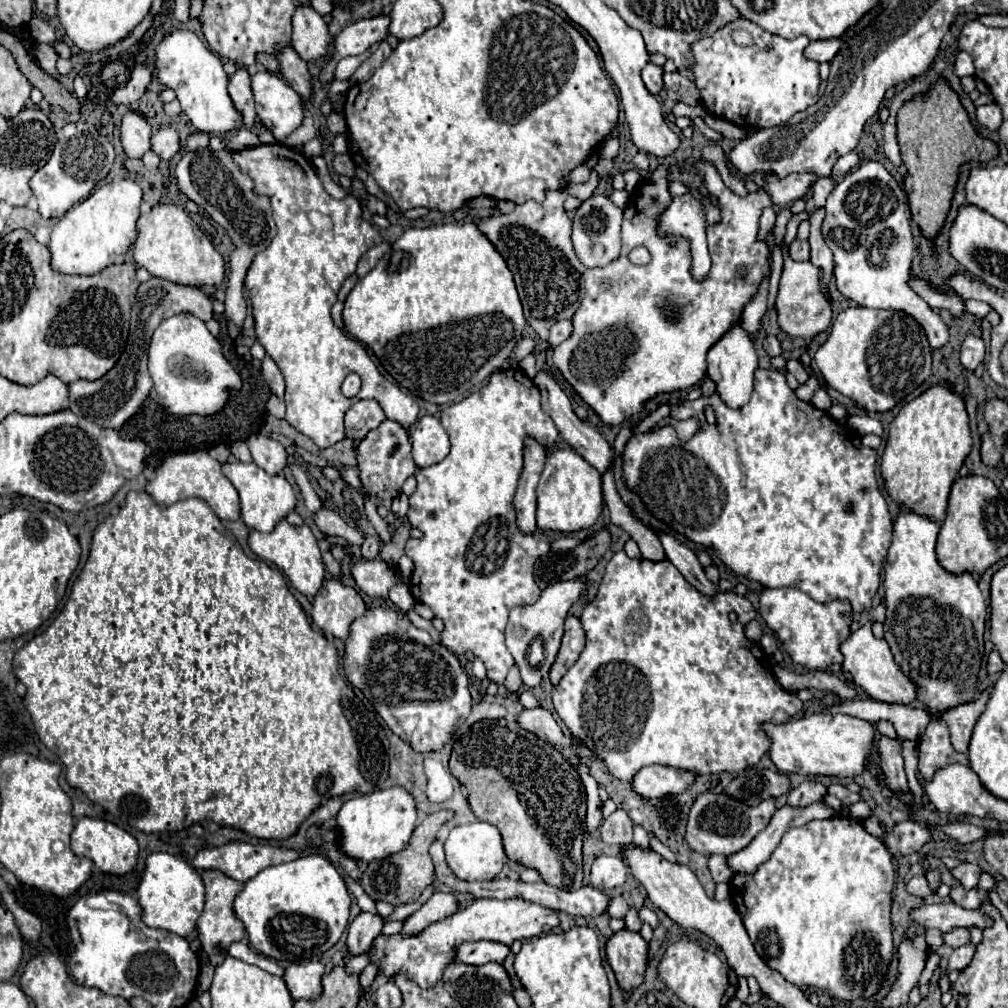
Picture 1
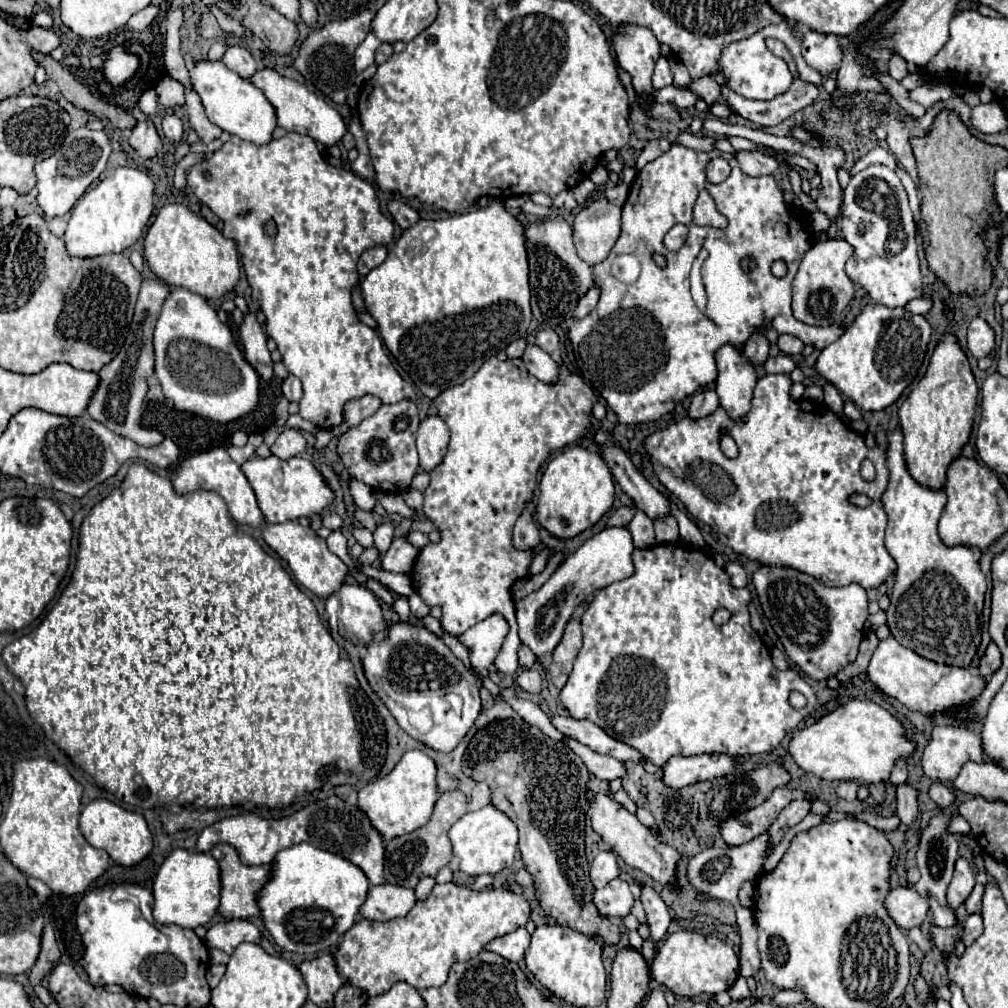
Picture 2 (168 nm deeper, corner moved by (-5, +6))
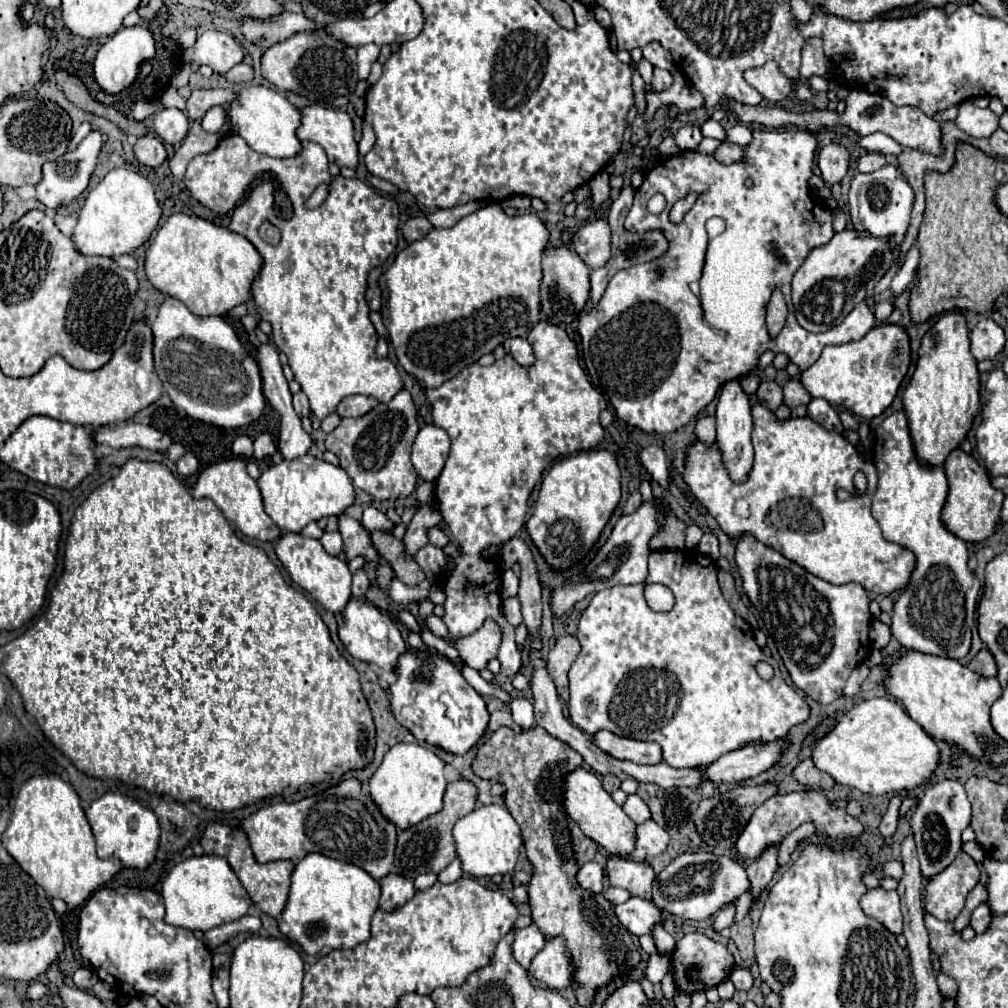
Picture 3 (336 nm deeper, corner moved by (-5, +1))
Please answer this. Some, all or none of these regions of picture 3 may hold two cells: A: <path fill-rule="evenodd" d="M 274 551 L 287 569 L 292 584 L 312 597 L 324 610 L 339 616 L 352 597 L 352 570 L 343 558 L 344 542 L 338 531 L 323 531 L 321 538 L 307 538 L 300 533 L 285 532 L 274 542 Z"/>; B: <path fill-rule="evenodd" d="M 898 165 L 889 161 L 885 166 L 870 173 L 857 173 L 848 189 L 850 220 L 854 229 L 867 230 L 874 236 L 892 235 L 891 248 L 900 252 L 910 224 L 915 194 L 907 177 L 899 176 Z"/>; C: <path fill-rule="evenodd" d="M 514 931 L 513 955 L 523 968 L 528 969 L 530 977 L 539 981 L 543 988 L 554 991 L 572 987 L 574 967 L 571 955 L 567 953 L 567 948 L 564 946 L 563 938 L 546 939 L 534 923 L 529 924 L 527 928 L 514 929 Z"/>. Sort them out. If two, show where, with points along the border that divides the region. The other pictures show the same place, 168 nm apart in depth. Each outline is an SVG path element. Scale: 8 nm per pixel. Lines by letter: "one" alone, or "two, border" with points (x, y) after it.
A: two, border (318, 538), (320, 544), (329, 553), (342, 556)
B: one
C: two, border (546, 939), (544, 945), (530, 961), (528, 968)

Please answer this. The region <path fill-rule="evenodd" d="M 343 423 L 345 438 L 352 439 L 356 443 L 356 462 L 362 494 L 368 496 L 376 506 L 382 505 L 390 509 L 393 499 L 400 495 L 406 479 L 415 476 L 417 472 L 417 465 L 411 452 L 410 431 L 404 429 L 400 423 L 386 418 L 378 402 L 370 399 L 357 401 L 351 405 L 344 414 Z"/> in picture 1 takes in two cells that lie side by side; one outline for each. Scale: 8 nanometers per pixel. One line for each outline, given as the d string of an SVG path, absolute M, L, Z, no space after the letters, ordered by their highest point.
M370 399L357 401L344 414L345 438L355 443L365 439L370 430L379 427L386 415L378 402Z
M384 419L379 427L370 430L365 439L356 443L356 462L362 494L368 496L372 502L376 503L376 506L382 505L390 509L393 499L400 495L406 479L415 476L415 472L417 472L417 465L411 452L410 431L407 431L400 423L394 422L392 419Z

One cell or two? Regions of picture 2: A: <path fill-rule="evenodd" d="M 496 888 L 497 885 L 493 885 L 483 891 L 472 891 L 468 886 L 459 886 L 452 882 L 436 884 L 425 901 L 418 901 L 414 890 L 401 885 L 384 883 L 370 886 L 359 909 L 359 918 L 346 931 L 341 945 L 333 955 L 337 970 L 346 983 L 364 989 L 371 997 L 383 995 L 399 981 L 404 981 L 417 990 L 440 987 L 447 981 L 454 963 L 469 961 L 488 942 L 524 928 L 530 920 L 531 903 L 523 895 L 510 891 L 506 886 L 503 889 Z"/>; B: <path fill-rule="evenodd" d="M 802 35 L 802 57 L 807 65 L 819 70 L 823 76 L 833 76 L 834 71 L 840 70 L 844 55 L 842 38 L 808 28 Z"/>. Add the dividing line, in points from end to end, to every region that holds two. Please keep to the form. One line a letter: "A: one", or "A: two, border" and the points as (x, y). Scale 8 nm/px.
A: two, border (417, 900), (403, 916), (383, 921), (359, 917)
B: one

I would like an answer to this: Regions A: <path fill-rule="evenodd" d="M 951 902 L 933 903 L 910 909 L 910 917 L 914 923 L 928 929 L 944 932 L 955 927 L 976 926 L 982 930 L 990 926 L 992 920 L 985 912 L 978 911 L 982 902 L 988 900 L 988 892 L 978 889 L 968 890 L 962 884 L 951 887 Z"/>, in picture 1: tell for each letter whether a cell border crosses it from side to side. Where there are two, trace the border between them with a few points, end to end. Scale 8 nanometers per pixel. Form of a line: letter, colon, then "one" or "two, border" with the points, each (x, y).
A: two, border (950, 902), (968, 909), (977, 909)

